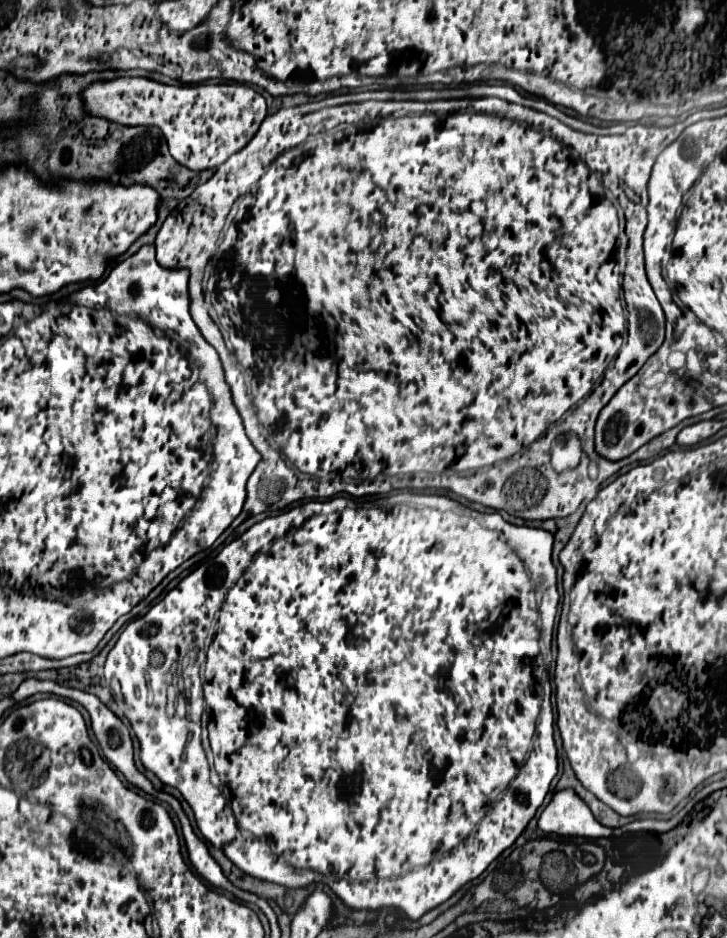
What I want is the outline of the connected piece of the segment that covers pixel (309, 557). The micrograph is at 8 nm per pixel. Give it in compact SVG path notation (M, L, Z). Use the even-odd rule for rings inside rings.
M399 491L382 498L382 504L368 506L348 498L326 502L310 500L248 528L218 556L186 576L142 618L130 622L116 646L108 652L104 676L106 680L116 678L120 684L126 704L124 714L140 740L144 768L154 772L164 784L180 790L194 810L196 826L204 840L220 848L244 874L286 888L322 882L350 908L380 910L392 906L400 908L408 918L418 920L428 910L446 902L460 886L478 878L492 860L516 842L542 806L550 782L558 772L548 672L544 674L544 682L542 678L536 680L540 654L538 624L542 616L544 622L554 622L558 606L552 542L554 536L546 530L512 526L504 522L500 514L470 512L470 508L434 493ZM216 612L220 612L220 616L204 656L204 640ZM202 658L206 662L204 684L200 684L198 678ZM202 694L210 706L208 738L210 746L214 746L216 772L222 782L220 788L230 798L210 784L210 765L200 740ZM168 702L174 702L170 714Z

